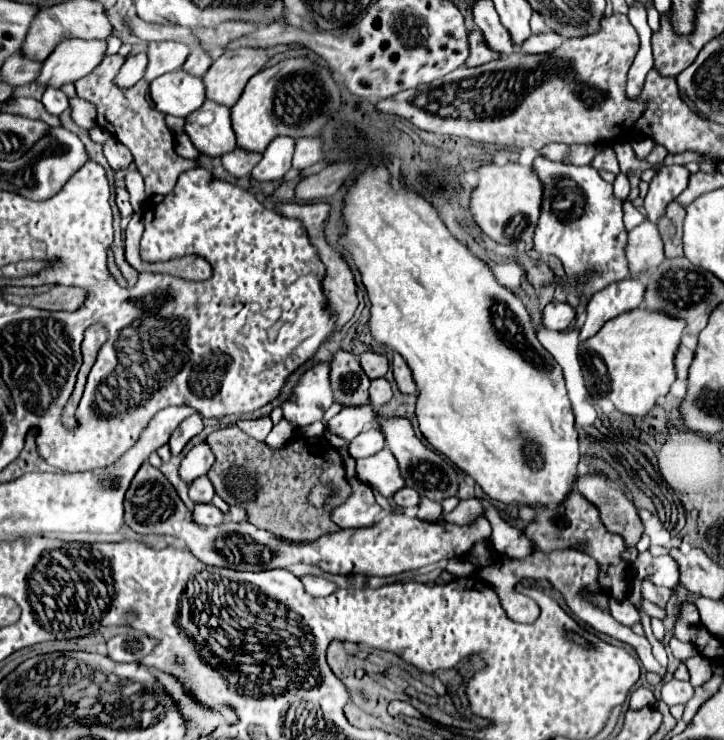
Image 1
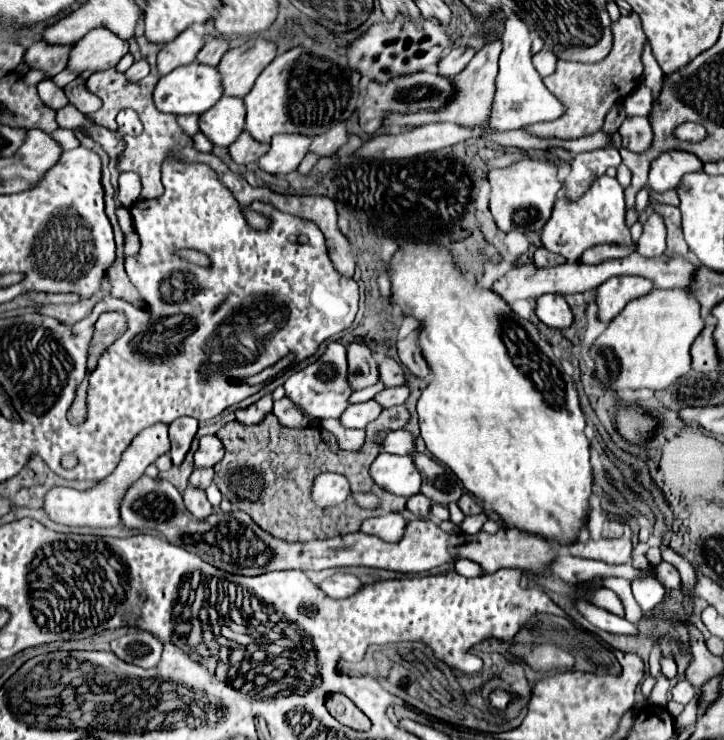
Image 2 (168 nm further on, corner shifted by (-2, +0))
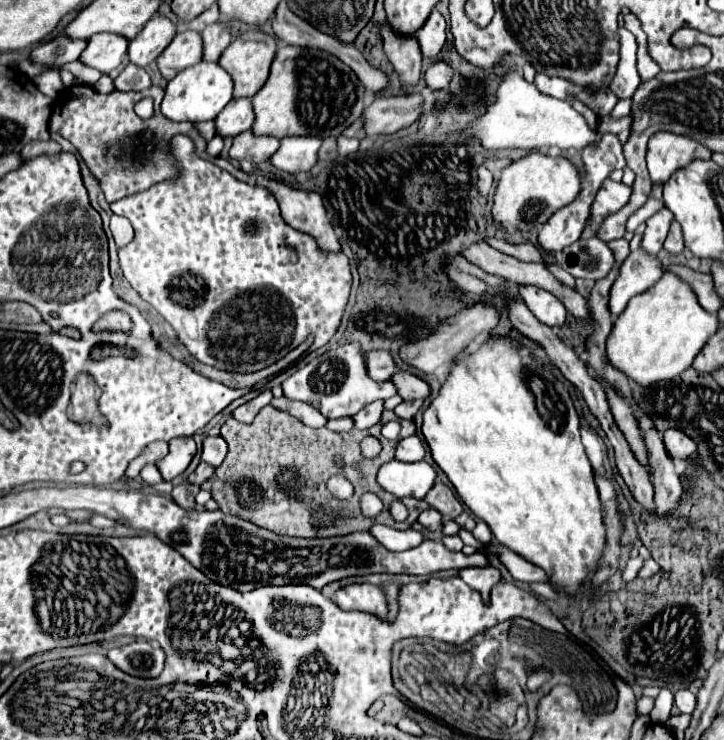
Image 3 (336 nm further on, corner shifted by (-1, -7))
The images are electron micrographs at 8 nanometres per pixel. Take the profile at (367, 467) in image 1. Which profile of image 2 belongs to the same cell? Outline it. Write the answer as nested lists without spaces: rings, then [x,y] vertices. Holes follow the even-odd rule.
[[[381,452],[371,464],[371,478],[383,490],[397,496],[413,496],[419,492],[421,476],[411,460],[411,456],[395,456]]]

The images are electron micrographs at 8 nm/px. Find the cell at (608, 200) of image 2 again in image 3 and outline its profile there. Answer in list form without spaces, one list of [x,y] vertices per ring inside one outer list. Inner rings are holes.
[[[606,179],[606,183],[602,183],[602,187],[600,187],[600,191],[596,195],[596,201],[592,205],[592,215],[588,219],[586,231],[582,233],[582,239],[594,237],[594,231],[600,227],[600,221],[606,215],[616,213],[618,209],[622,209],[630,201],[630,193],[632,193],[632,189],[628,185]]]

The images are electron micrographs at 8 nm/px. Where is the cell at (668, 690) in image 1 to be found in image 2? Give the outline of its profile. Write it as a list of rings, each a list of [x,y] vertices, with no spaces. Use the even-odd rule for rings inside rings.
[[[687,680],[677,682],[677,684],[671,688],[671,694],[673,694],[673,700],[675,700],[675,702],[681,702],[681,704],[687,704],[691,698],[695,698],[695,690],[693,690],[693,686],[691,686]]]

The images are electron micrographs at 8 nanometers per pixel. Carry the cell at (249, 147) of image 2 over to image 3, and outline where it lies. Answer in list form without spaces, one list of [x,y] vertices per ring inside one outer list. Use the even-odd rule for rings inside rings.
[[[244,131],[238,137],[234,137],[230,157],[238,161],[252,161],[252,163],[262,163],[268,161],[276,149],[280,147],[280,139],[272,135],[254,135],[252,131]]]

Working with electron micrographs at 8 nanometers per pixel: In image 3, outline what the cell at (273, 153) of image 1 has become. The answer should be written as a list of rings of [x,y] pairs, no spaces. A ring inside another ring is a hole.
[[[294,135],[284,137],[280,141],[280,149],[272,155],[272,165],[288,171],[310,171],[318,161],[318,149],[322,145],[322,137],[316,135]]]

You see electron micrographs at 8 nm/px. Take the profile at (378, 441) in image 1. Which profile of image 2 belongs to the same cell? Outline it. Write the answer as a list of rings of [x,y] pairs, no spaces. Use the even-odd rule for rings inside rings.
[[[405,430],[389,432],[387,438],[381,442],[381,450],[389,454],[411,454],[413,452],[413,438]]]

